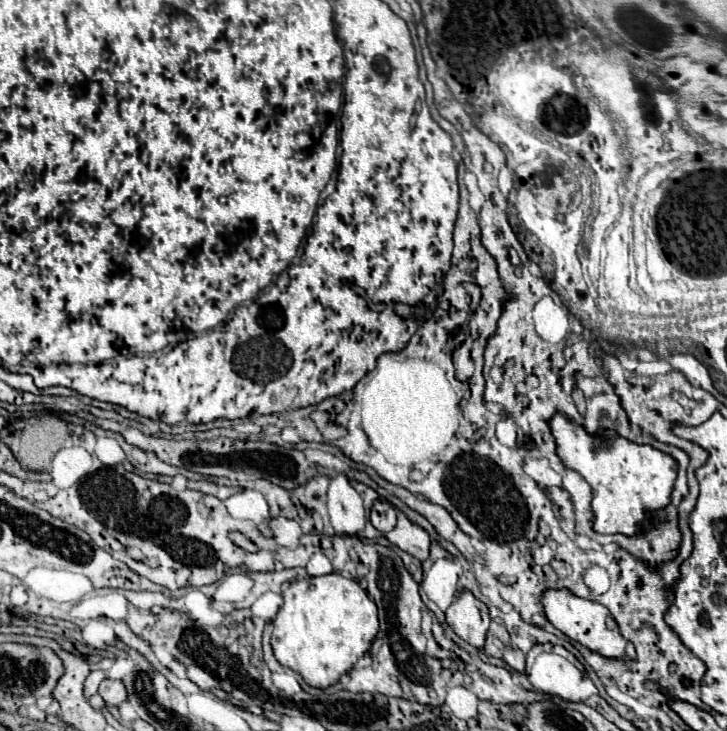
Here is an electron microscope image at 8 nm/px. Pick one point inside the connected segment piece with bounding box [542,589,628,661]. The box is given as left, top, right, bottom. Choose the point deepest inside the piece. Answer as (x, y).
(589, 623)

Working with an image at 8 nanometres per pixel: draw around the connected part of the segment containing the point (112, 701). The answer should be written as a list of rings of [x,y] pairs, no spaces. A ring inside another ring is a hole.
[[[104,679],[100,683],[100,689],[98,689],[100,697],[106,701],[106,705],[120,705],[122,701],[126,701],[126,687],[122,681],[110,681],[110,679]]]

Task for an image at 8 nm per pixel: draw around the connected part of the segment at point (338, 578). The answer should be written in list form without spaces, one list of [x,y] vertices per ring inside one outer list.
[[[338,573],[294,581],[282,597],[284,605],[272,623],[272,649],[278,663],[300,673],[310,687],[326,689],[338,683],[370,649],[378,633],[374,601],[358,581]]]

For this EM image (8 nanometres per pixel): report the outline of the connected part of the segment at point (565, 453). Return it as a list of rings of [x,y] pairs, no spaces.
[[[554,415],[550,427],[558,443],[560,459],[566,467],[578,471],[594,491],[594,529],[598,533],[634,535],[638,527],[648,523],[648,511],[662,509],[670,503],[672,485],[678,473],[676,461],[670,455],[650,445],[636,445],[618,435],[610,435],[610,431],[594,439],[586,435],[582,427],[570,423],[566,415]]]

